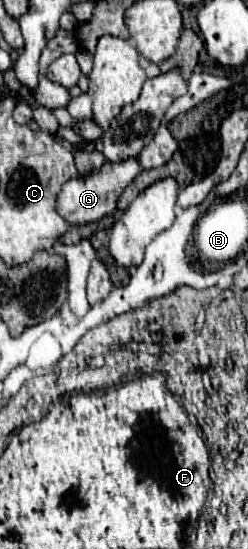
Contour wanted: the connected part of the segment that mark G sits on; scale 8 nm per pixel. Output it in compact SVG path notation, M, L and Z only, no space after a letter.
M127 159L121 163L105 163L95 175L85 179L69 179L59 197L57 197L57 213L69 223L69 225L85 225L91 221L99 221L105 215L115 211L115 203L123 189L141 173L141 167L137 159Z

